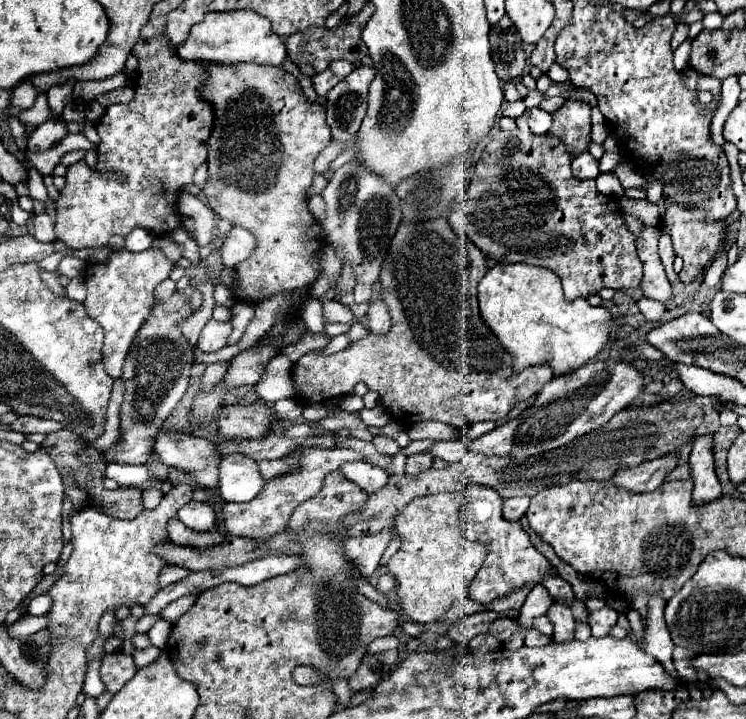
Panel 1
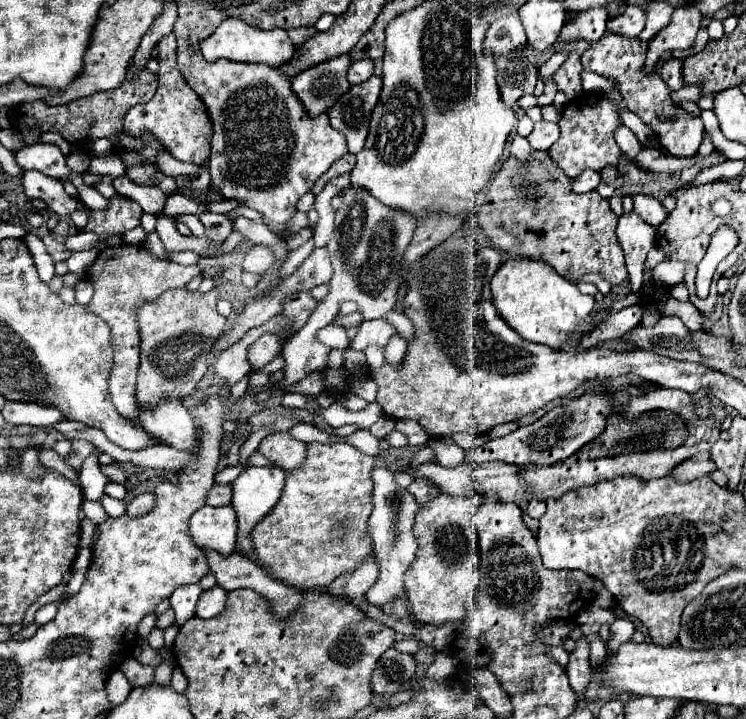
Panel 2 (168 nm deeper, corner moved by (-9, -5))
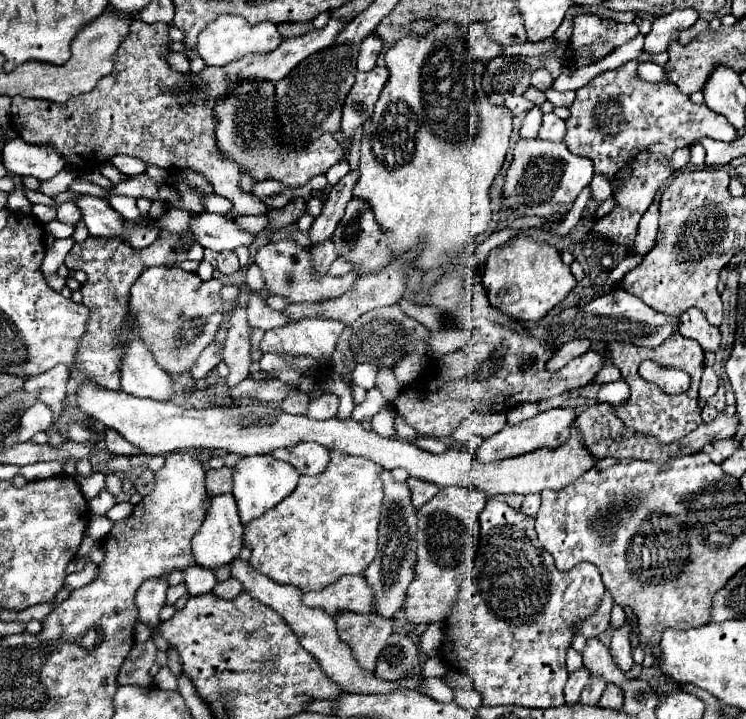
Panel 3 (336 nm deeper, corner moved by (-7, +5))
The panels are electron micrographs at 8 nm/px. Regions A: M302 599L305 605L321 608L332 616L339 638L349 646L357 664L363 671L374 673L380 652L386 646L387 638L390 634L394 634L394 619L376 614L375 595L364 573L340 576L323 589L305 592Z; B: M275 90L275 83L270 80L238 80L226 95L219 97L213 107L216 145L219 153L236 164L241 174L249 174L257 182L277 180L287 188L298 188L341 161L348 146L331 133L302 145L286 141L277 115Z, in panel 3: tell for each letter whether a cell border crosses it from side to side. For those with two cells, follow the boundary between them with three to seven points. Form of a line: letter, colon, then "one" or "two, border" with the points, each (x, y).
A: two, border (375, 613), (341, 609), (332, 616)
B: one

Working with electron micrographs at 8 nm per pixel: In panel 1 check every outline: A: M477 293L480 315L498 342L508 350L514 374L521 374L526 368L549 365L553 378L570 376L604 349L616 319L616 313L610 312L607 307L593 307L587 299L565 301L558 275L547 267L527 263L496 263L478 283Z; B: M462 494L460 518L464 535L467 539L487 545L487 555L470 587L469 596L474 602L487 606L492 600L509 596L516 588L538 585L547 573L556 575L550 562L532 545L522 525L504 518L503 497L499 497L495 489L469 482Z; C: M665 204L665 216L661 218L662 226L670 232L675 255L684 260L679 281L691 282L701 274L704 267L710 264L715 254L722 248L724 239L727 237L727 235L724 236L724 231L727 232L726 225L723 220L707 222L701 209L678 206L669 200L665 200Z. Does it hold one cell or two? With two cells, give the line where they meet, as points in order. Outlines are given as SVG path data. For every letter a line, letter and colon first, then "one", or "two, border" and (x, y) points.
A: one
B: one
C: one

